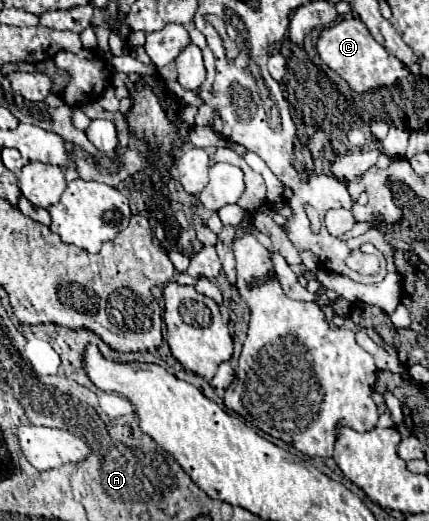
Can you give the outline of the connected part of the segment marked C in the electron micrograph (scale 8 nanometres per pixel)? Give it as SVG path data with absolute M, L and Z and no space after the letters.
M344 19L334 23L328 29L322 29L320 39L318 39L318 55L322 57L322 61L336 71L342 79L348 81L350 89L364 93L368 89L374 87L382 87L382 85L392 85L394 81L406 77L410 73L410 69L402 63L396 61L396 57L392 57L366 29L366 25L360 19Z

